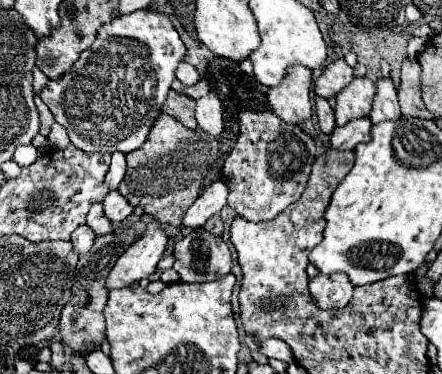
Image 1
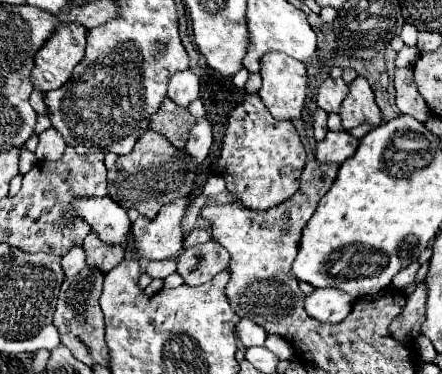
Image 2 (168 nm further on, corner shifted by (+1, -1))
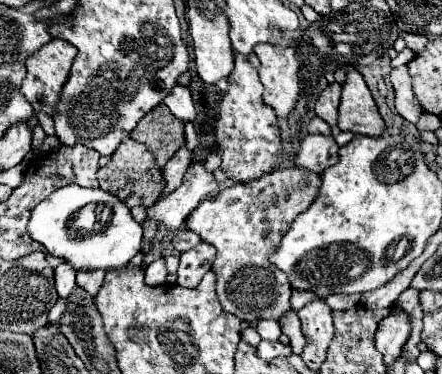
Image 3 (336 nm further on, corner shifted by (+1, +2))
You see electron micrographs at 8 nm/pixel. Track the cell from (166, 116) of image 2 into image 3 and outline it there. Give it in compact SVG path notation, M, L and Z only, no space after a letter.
M159 104L153 108L147 116L141 118L141 122L135 126L135 130L129 134L133 140L145 144L151 154L155 154L155 162L159 168L165 166L165 162L183 146L185 124L179 122L165 104Z

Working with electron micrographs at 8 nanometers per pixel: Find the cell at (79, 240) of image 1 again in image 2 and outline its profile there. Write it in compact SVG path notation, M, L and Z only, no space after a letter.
M77 245L77 247L71 247L69 253L63 257L61 261L61 267L65 271L67 277L73 277L79 273L79 269L83 269L85 265L85 253L83 253L83 245Z

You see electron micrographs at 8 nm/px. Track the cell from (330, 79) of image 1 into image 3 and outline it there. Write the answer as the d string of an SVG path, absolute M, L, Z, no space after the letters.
M333 82L329 84L323 94L319 96L317 104L315 104L315 114L319 118L323 118L329 126L337 124L337 108L339 108L339 100L341 100L341 84Z

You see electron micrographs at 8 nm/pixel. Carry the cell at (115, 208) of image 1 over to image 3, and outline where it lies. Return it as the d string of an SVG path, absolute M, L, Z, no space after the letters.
M63 186L51 196L41 200L29 218L27 232L31 240L41 242L47 254L65 260L81 270L115 270L129 264L129 260L141 250L143 228L133 220L125 202L119 202L113 194L101 188Z

